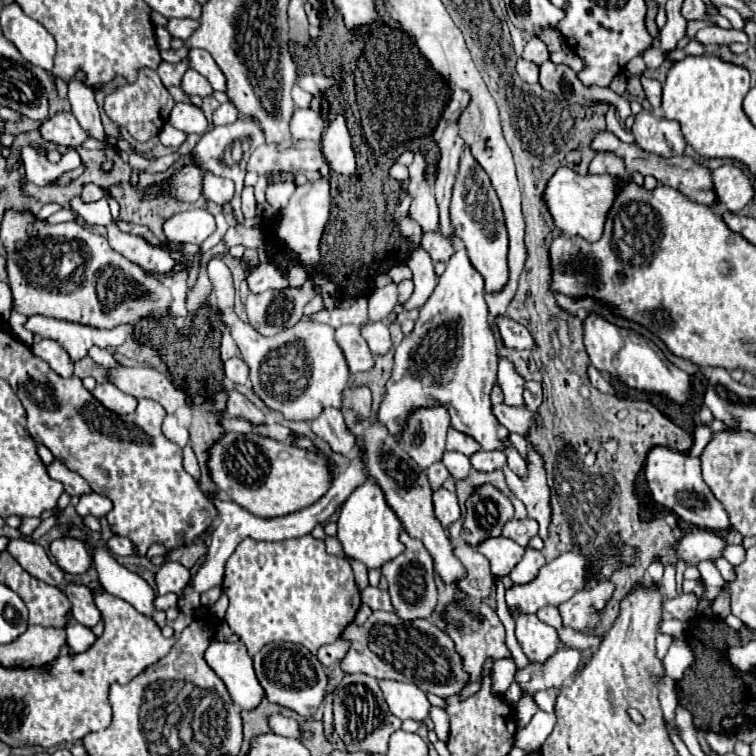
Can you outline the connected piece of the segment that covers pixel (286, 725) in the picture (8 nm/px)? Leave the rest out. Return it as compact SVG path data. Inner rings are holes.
M271 715L269 725L271 725L273 733L277 733L277 735L295 737L295 739L309 739L311 737L311 733L301 733L295 719L289 719L289 717L283 717L283 715Z

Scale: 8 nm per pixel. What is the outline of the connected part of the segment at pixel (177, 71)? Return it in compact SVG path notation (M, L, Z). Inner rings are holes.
M187 57L183 59L183 61L179 61L179 63L161 63L159 65L159 69L157 69L157 73L159 73L159 77L161 77L161 81L163 81L163 85L165 87L179 87L181 85L181 79L183 79L183 73L189 69L189 61L187 61Z

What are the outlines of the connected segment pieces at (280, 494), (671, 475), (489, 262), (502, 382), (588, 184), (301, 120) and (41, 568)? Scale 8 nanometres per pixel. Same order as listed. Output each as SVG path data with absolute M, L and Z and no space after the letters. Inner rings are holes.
M227 433L211 447L209 469L221 493L263 519L301 511L319 501L331 485L329 465L323 455L309 453L297 445L279 443L263 435Z
M653 447L645 461L645 477L647 485L651 489L653 499L671 509L681 521L691 523L695 527L703 529L727 529L729 527L729 515L723 509L721 501L715 499L711 489L701 477L701 465L699 457L691 457L687 453L673 451L669 447Z
M465 147L461 161L459 161L459 173L453 185L453 197L451 197L451 225L455 235L463 241L467 255L473 263L473 267L481 273L485 279L485 291L495 293L503 289L503 285L509 279L507 269L507 229L503 221L503 211L497 199L495 189L491 187L491 181L483 167L475 161L471 151Z
M505 357L499 359L497 385L501 387L507 405L515 405L515 407L517 407L517 405L525 405L525 401L523 401L525 379L517 373L515 365L513 365L509 359L505 359Z
M559 167L553 173L551 181L547 181L543 201L553 217L555 227L563 235L579 235L593 243L599 241L603 235L603 223L617 195L617 183L619 179L611 175L579 175L569 167Z
M295 109L291 117L291 133L299 141L319 141L325 129L325 121L313 115L311 109Z
M13 539L7 551L21 563L21 567L35 579L63 589L65 573L47 557L45 549L29 539Z

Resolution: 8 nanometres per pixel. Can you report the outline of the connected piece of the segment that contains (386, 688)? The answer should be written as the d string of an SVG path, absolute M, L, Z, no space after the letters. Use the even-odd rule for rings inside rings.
M379 681L379 685L391 713L397 715L401 721L405 719L423 721L429 717L431 703L417 685L399 683L399 681Z

